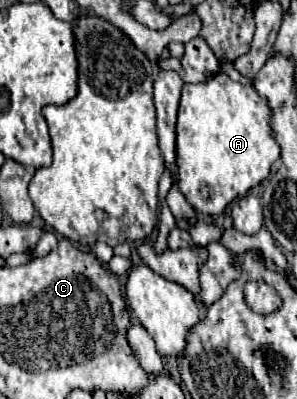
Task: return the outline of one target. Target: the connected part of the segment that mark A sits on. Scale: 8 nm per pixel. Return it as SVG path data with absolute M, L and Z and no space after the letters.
M217 72L207 82L185 84L179 114L177 114L177 186L185 200L201 214L221 214L229 202L245 196L253 186L265 180L271 172L271 164L279 158L281 148L275 142L271 130L271 108L253 86L233 82L227 74Z

